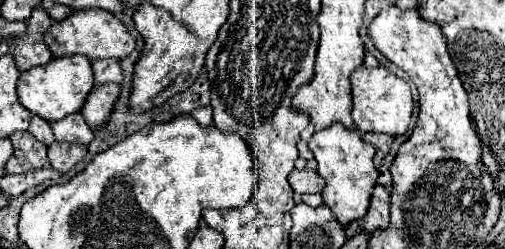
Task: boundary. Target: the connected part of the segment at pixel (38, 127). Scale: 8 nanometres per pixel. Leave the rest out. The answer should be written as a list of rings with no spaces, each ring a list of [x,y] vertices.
[[[32,117],[28,131],[30,131],[38,141],[42,141],[44,145],[50,145],[50,143],[54,141],[54,135],[52,135],[52,129],[50,129],[50,123],[44,121],[44,119],[40,119],[40,117]]]

